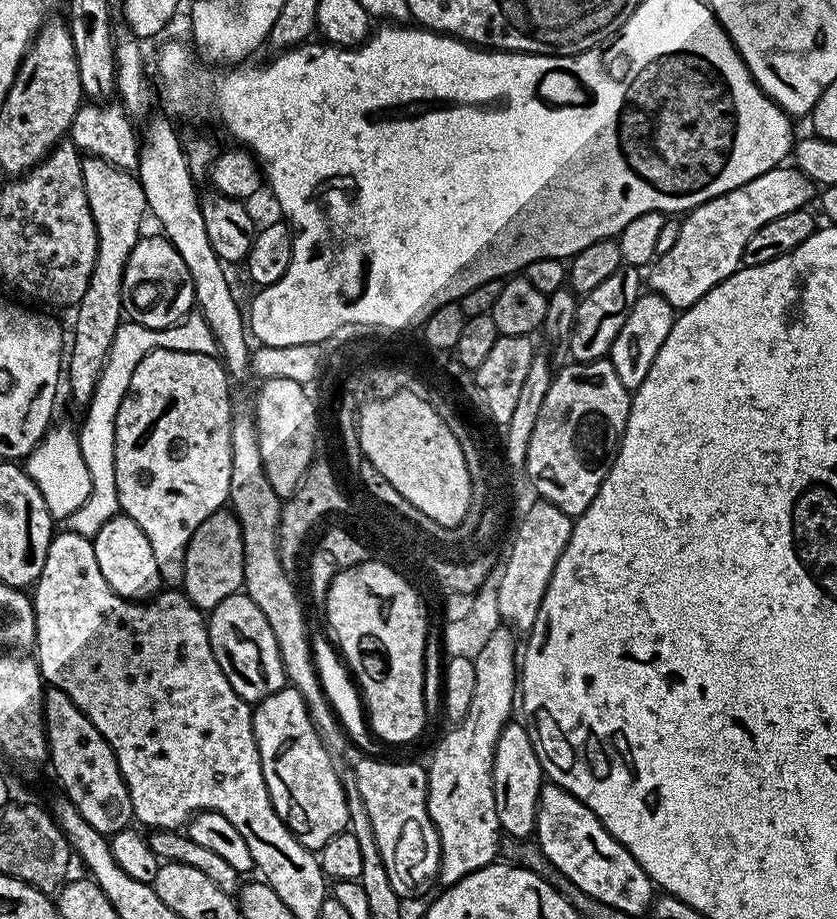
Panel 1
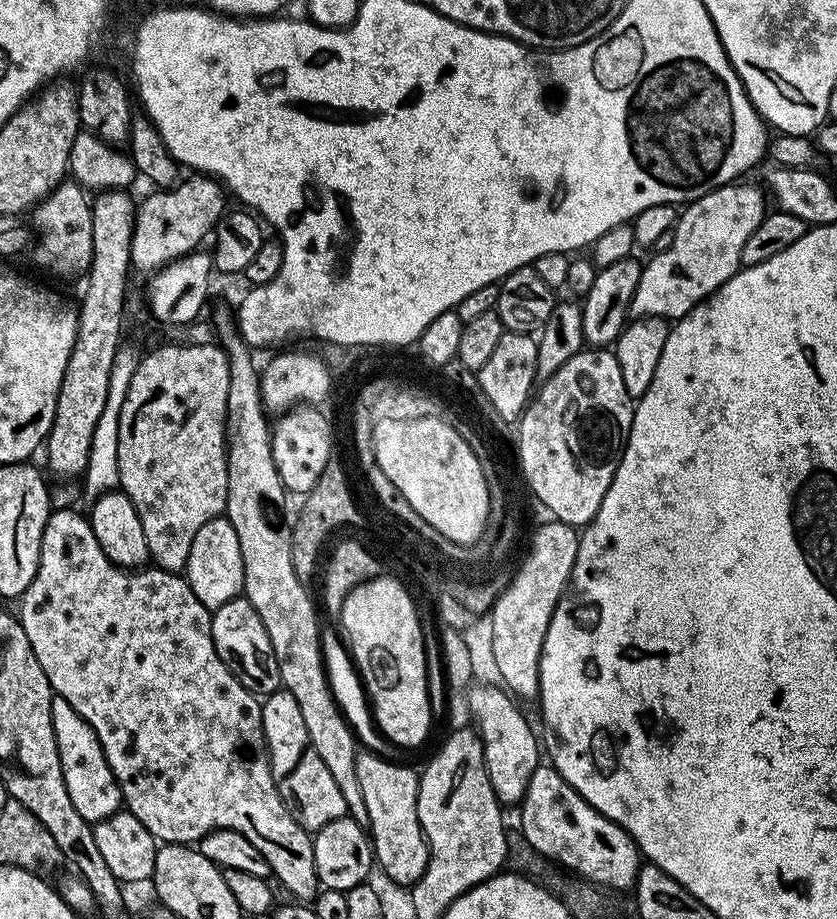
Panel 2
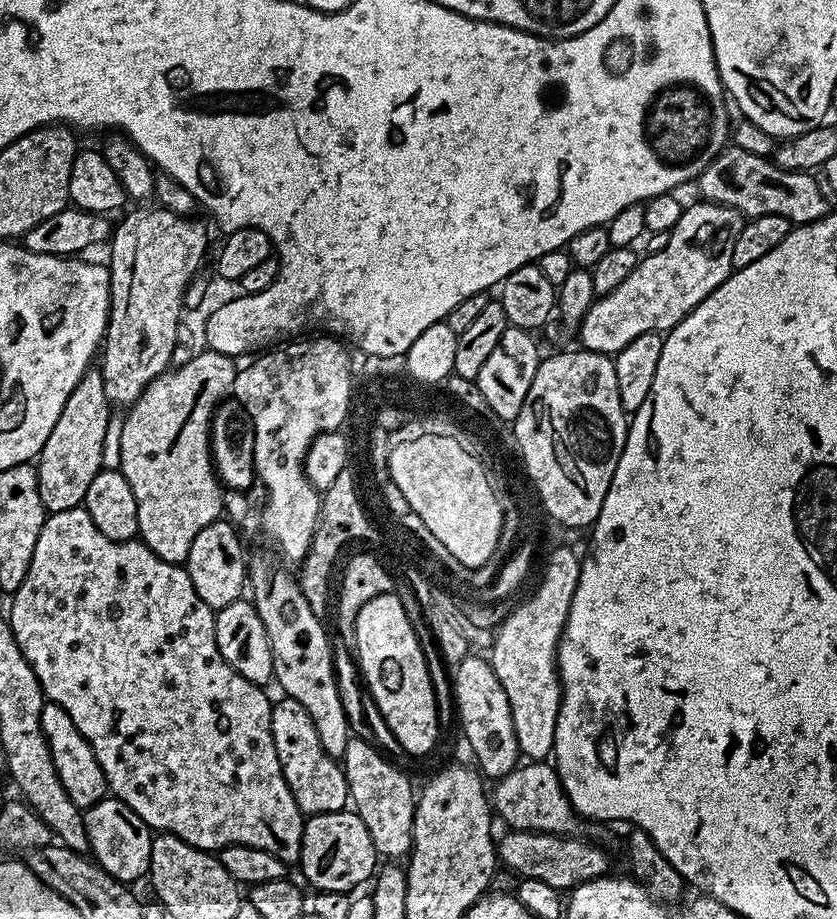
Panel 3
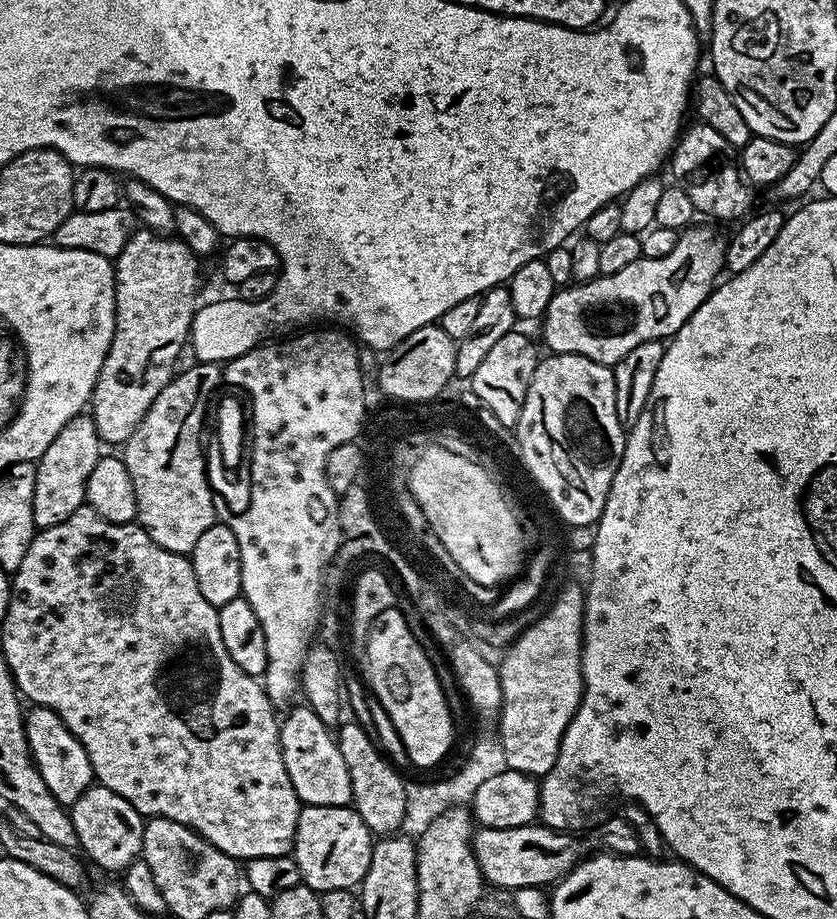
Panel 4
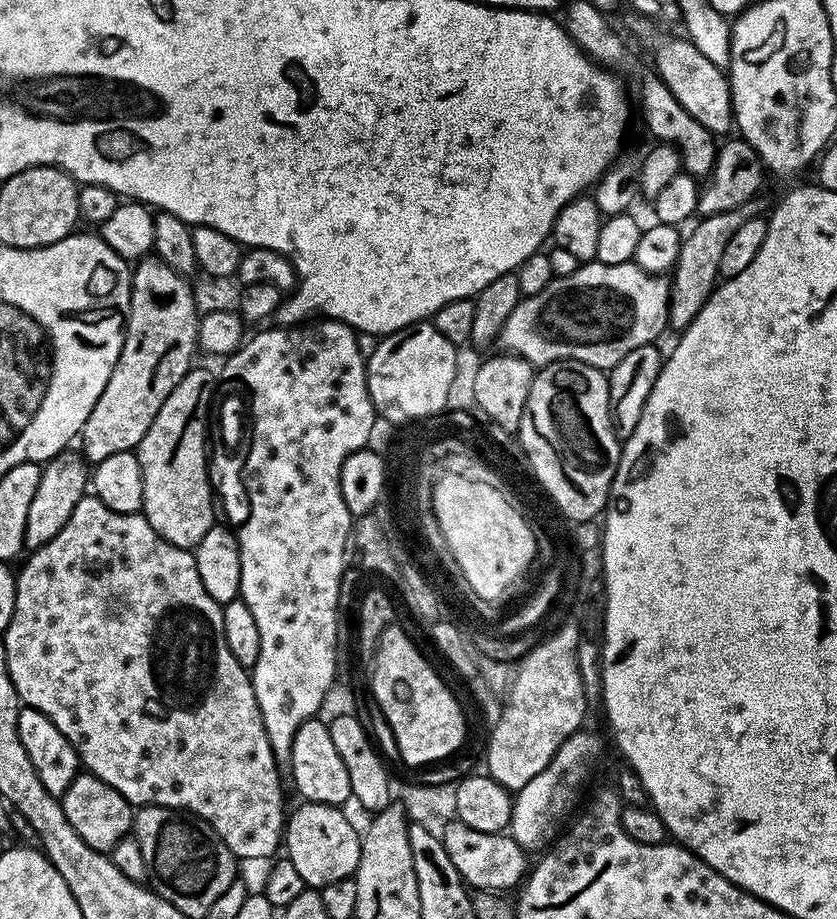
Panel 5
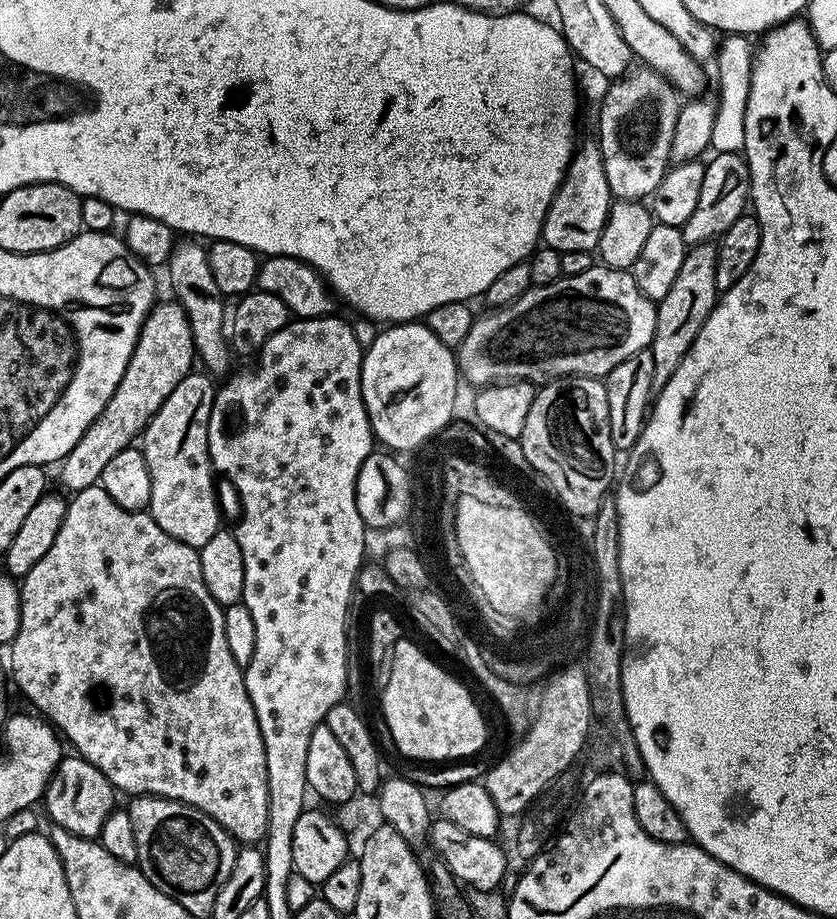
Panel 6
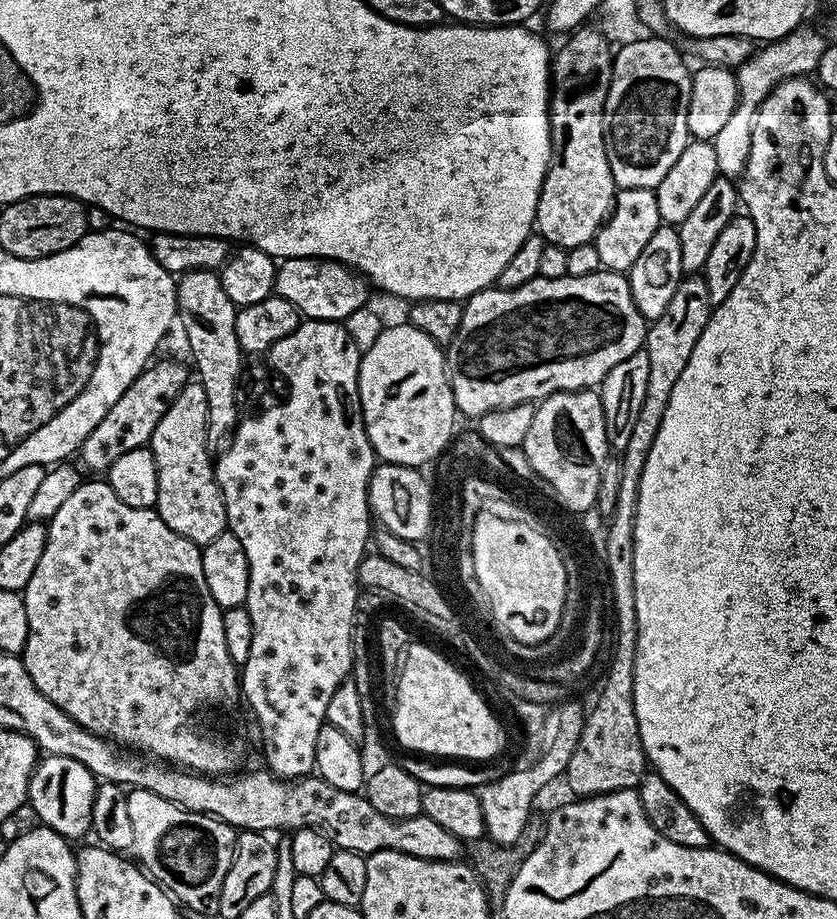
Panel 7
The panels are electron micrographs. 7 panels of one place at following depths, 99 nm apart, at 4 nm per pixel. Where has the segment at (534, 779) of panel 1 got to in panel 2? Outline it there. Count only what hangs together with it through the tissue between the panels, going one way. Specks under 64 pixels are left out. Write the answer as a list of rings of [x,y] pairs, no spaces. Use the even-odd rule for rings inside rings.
[[[475,683],[467,689],[466,696],[468,708],[476,722],[477,737],[483,746],[483,760],[491,788],[501,805],[519,805],[534,770],[542,760],[539,737],[537,733],[535,736],[529,722],[514,704],[515,699],[505,689]]]

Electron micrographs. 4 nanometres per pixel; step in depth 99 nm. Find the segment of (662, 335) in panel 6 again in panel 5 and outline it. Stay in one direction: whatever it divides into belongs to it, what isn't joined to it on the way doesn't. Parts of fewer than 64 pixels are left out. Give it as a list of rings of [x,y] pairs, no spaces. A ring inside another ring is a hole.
[[[759,199],[742,202],[742,206],[734,210],[697,219],[691,225],[692,233],[683,237],[674,273],[670,278],[669,329],[683,330],[690,326],[690,322],[694,322],[694,318],[698,318],[702,306],[712,297],[712,289],[717,287],[721,279],[720,263],[724,247],[730,242],[731,236],[741,228],[742,222],[750,222],[750,218],[761,215],[760,203]]]

